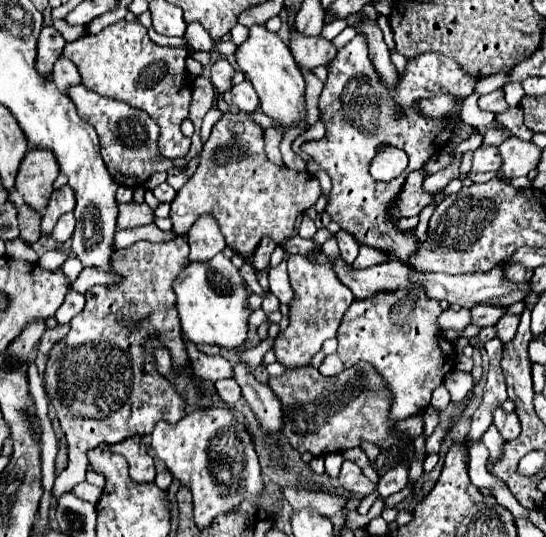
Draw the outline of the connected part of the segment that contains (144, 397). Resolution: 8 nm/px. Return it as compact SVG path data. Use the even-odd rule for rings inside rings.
M175 235L171 241L165 243L137 241L127 249L117 249L117 253L113 255L113 271L123 275L123 283L109 287L107 291L97 291L97 287L91 287L85 293L85 309L69 323L69 335L61 339L59 345L49 353L45 369L45 389L51 397L51 403L57 411L57 417L69 443L69 465L55 479L55 499L85 481L89 449L95 449L105 443L119 443L133 435L149 435L157 421L163 419L167 423L177 423L185 415L185 399L173 389L173 385L157 373L147 373L145 365L151 363L151 357L143 349L143 341L151 333L161 333L161 343L171 351L173 363L183 365L187 361L183 333L175 309L175 293L171 289L173 279L189 263L187 255L189 245L181 235Z

